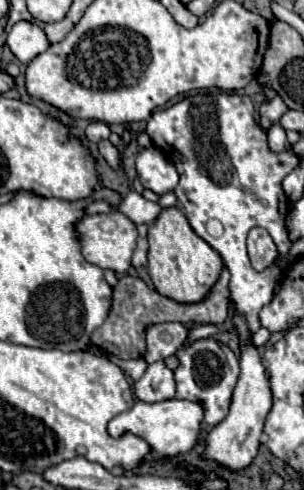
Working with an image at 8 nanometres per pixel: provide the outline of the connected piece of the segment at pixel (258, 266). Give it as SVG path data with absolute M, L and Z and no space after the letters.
M251 228L247 237L247 251L255 270L265 270L277 256L277 248L265 228Z

